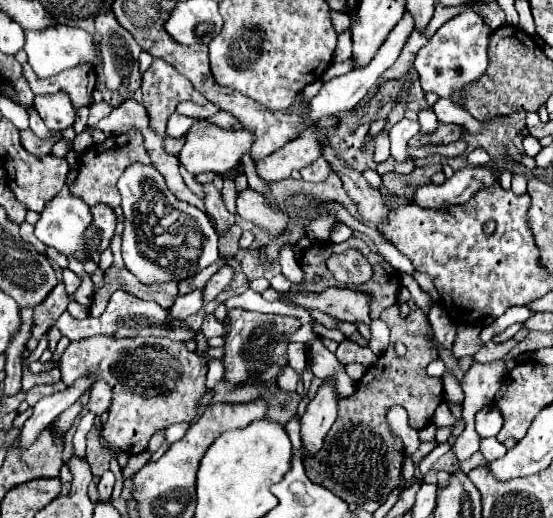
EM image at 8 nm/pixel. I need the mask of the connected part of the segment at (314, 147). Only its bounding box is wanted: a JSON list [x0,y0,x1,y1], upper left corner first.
[254,117,336,181]

